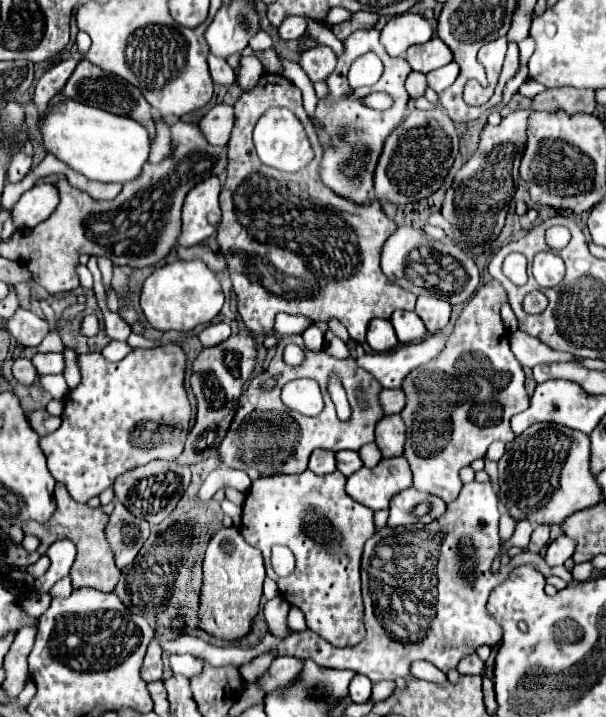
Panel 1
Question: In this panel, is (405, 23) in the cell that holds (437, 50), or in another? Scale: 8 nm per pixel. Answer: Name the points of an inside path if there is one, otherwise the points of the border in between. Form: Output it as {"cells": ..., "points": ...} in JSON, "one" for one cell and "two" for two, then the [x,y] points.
{"cells":"two","points":[[405,57],[406,50],[409,50],[410,46],[422,45],[424,44],[424,42],[429,42],[430,38],[433,38],[433,35],[435,34]]}

